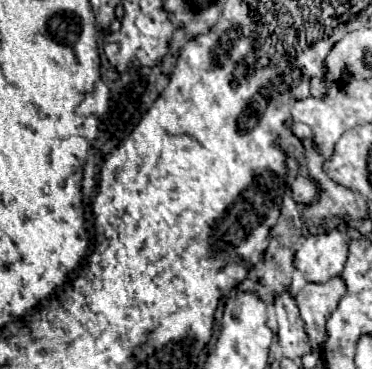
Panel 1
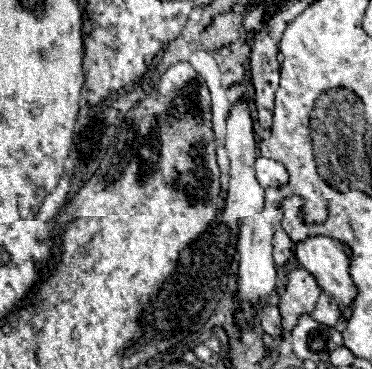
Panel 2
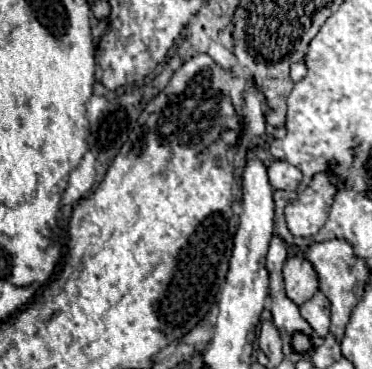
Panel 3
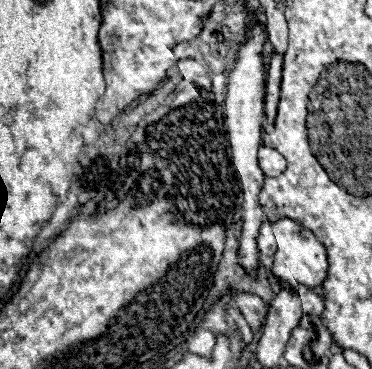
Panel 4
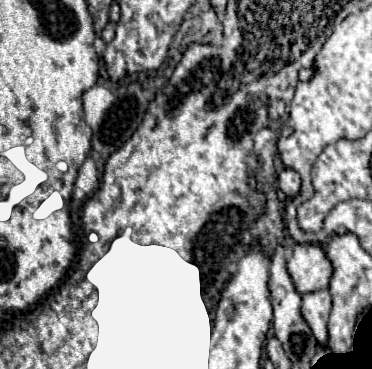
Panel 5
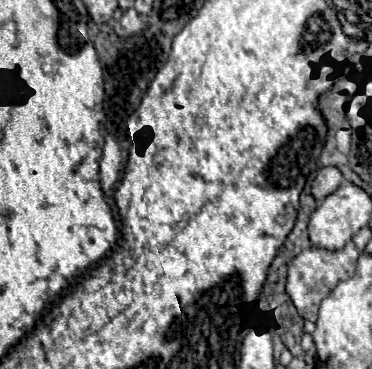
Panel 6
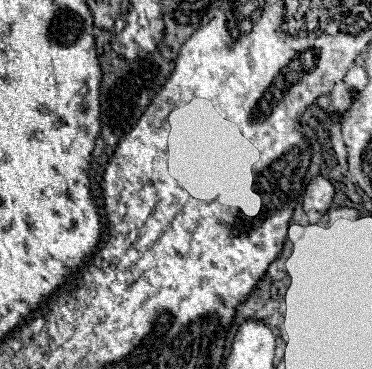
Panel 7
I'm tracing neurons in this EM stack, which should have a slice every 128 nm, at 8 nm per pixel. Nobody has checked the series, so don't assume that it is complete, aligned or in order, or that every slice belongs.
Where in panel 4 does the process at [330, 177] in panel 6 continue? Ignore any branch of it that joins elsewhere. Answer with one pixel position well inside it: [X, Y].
[274, 165]

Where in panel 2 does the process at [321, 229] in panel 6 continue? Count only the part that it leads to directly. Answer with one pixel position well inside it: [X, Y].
[302, 293]

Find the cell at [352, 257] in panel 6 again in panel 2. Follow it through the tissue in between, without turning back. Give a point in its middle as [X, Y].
[327, 312]

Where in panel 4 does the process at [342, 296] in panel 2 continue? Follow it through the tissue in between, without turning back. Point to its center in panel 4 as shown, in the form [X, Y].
[292, 248]

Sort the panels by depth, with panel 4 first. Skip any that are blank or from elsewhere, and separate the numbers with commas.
4, 2, 3, 5, 1, 7, 6

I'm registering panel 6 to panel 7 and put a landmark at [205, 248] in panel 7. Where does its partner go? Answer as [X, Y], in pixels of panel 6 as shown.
[201, 238]

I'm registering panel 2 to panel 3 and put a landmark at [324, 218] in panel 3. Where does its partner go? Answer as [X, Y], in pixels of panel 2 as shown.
[335, 217]

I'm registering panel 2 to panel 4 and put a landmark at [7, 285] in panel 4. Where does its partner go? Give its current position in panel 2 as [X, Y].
[14, 277]

